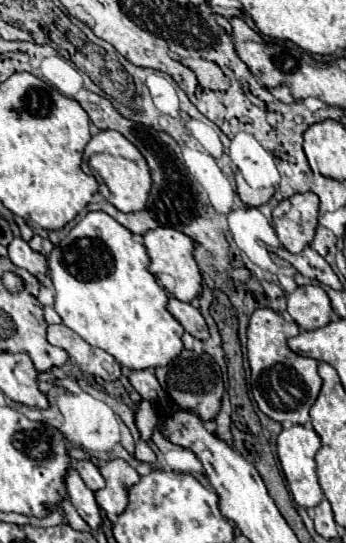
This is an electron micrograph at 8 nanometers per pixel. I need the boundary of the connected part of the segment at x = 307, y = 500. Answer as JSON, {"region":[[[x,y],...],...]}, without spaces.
{"region":[[[292,424],[292,426],[286,426],[278,434],[278,460],[280,460],[280,466],[284,470],[284,476],[286,476],[292,498],[296,500],[296,504],[300,504],[304,508],[312,508],[324,498],[322,488],[318,484],[318,478],[316,478],[314,456],[316,456],[318,450],[320,450],[320,436],[314,432],[314,428]]]}

